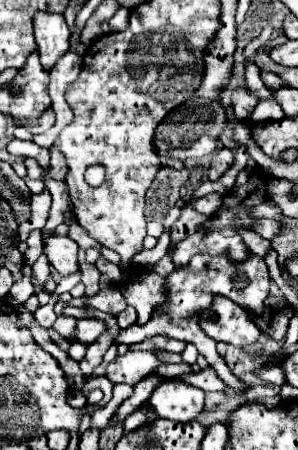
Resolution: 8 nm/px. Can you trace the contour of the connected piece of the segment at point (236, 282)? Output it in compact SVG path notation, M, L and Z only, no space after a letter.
M197 254L195 258L191 258L191 262L183 268L175 268L167 278L165 278L167 286L169 286L169 302L163 306L157 306L159 310L163 310L163 314L155 314L151 316L151 320L143 326L143 328L129 327L127 330L121 330L114 340L115 344L135 344L141 342L149 336L155 334L163 334L169 338L177 338L183 342L191 342L197 346L199 354L205 356L205 360L209 362L209 366L213 366L219 374L219 378L235 388L235 392L243 392L247 386L243 382L239 382L227 368L227 364L221 360L221 356L215 350L215 340L211 340L205 332L199 332L199 320L203 316L203 310L207 310L215 296L223 296L233 300L239 306L251 308L251 310L263 310L263 302L269 296L269 270L263 258L251 254L251 258L247 258L247 262L239 262L239 266L235 266L233 262L227 262L227 258L223 256L207 256L207 254Z

